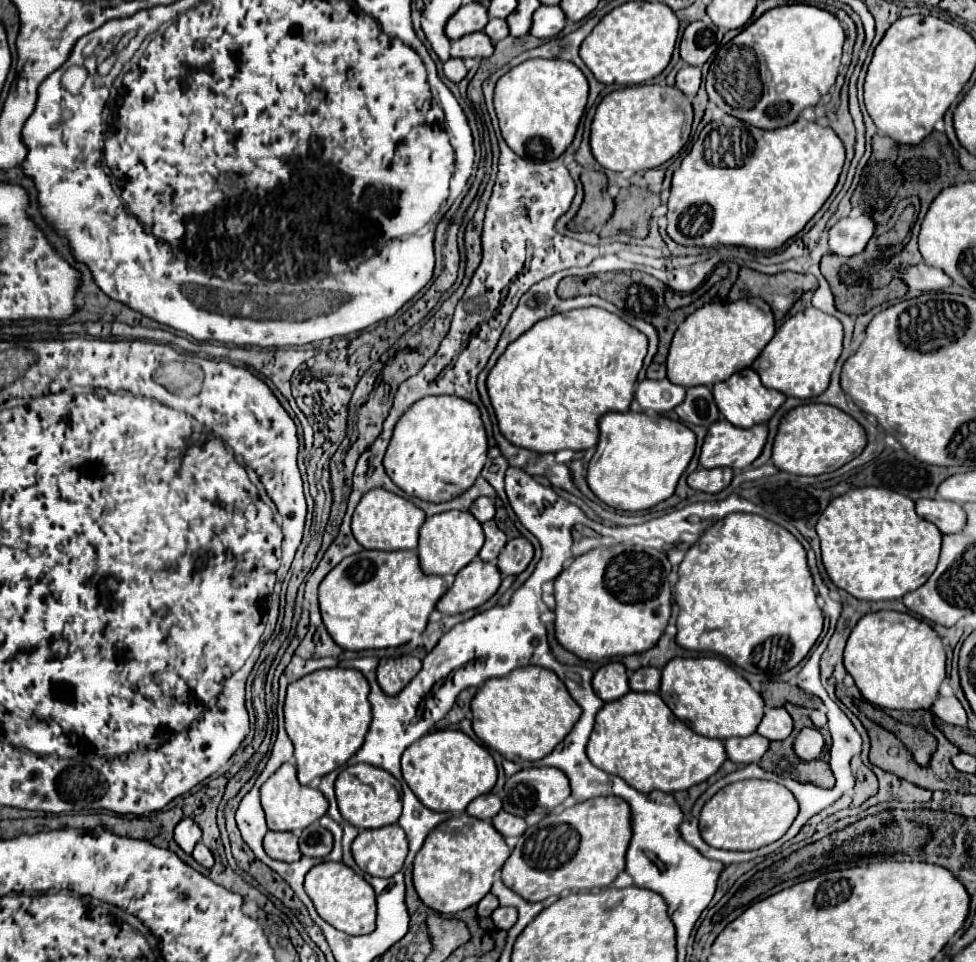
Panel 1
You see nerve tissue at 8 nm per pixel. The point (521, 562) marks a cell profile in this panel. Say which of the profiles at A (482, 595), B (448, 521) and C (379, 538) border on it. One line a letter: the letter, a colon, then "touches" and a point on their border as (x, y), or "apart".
A: touches (498, 570)
B: apart
C: apart

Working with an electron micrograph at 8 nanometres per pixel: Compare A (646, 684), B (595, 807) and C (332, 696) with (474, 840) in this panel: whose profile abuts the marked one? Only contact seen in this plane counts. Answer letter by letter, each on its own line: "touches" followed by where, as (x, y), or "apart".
A: apart
B: touches (503, 863)
C: apart

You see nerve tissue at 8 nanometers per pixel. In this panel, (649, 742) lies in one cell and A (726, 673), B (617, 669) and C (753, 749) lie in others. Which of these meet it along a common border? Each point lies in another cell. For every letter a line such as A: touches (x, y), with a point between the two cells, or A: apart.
A: touches (684, 722)
B: touches (618, 698)
C: touches (724, 749)

